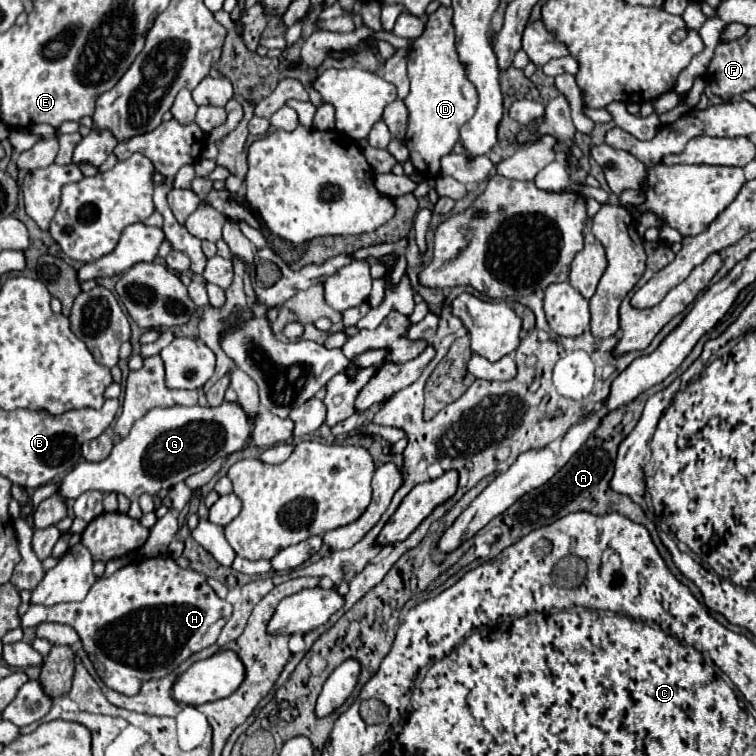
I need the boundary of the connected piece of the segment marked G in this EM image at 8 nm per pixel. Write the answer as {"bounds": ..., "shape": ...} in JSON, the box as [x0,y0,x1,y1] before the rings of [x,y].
{"bounds":[59,401,251,499],"shape":[[[225,401],[219,407],[157,407],[139,419],[127,437],[113,445],[107,459],[99,463],[83,461],[73,467],[59,483],[59,497],[77,499],[85,491],[123,493],[137,499],[143,493],[155,495],[159,489],[171,489],[189,475],[203,471],[211,461],[241,451],[251,435],[251,425],[239,403]]]}

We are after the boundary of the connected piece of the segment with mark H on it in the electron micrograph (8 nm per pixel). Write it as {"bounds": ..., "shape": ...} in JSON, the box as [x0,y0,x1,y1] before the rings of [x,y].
{"bounds":[21,557,233,695],"shape":[[[149,557],[121,567],[107,579],[99,579],[79,603],[57,603],[53,607],[31,605],[21,617],[21,625],[23,629],[37,627],[47,621],[71,625],[77,631],[89,659],[99,663],[105,671],[101,681],[121,695],[137,695],[141,683],[169,675],[193,653],[213,645],[223,625],[229,621],[233,607],[225,599],[217,597],[205,579],[207,577],[197,571],[181,569],[171,557]]]}

